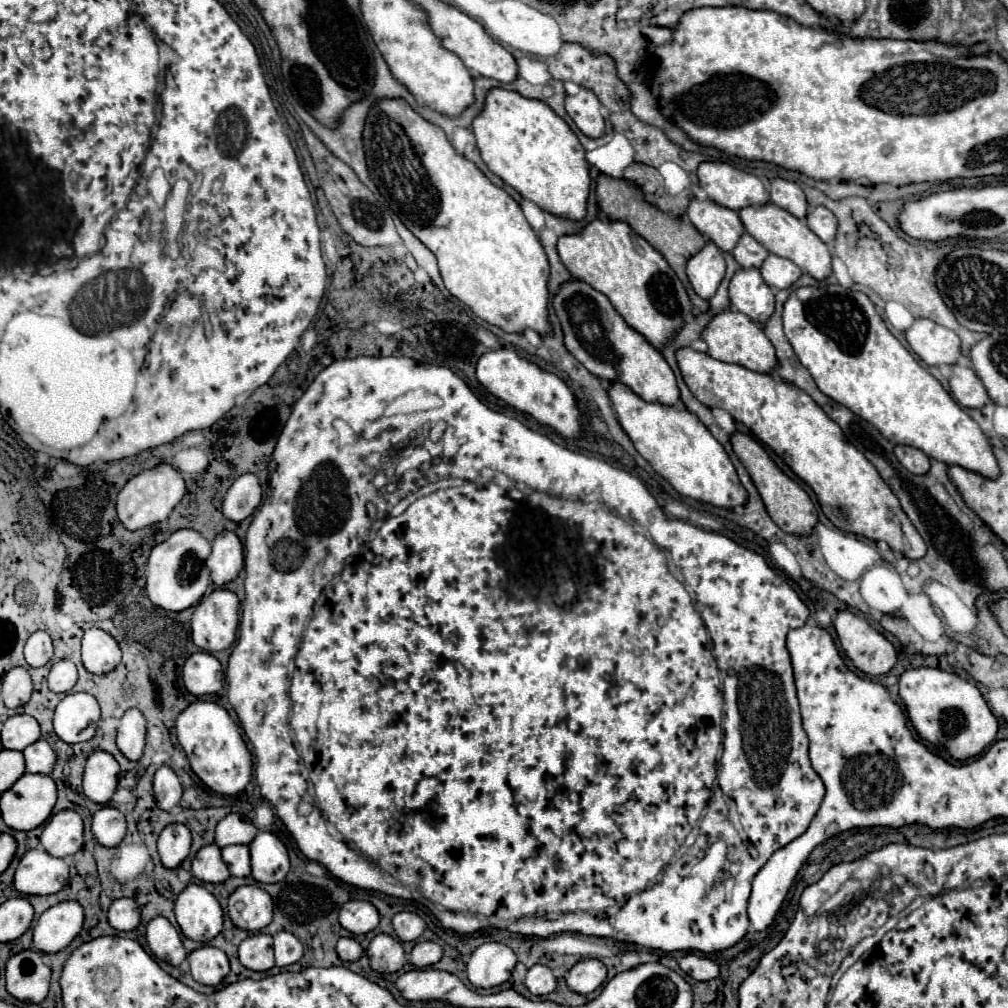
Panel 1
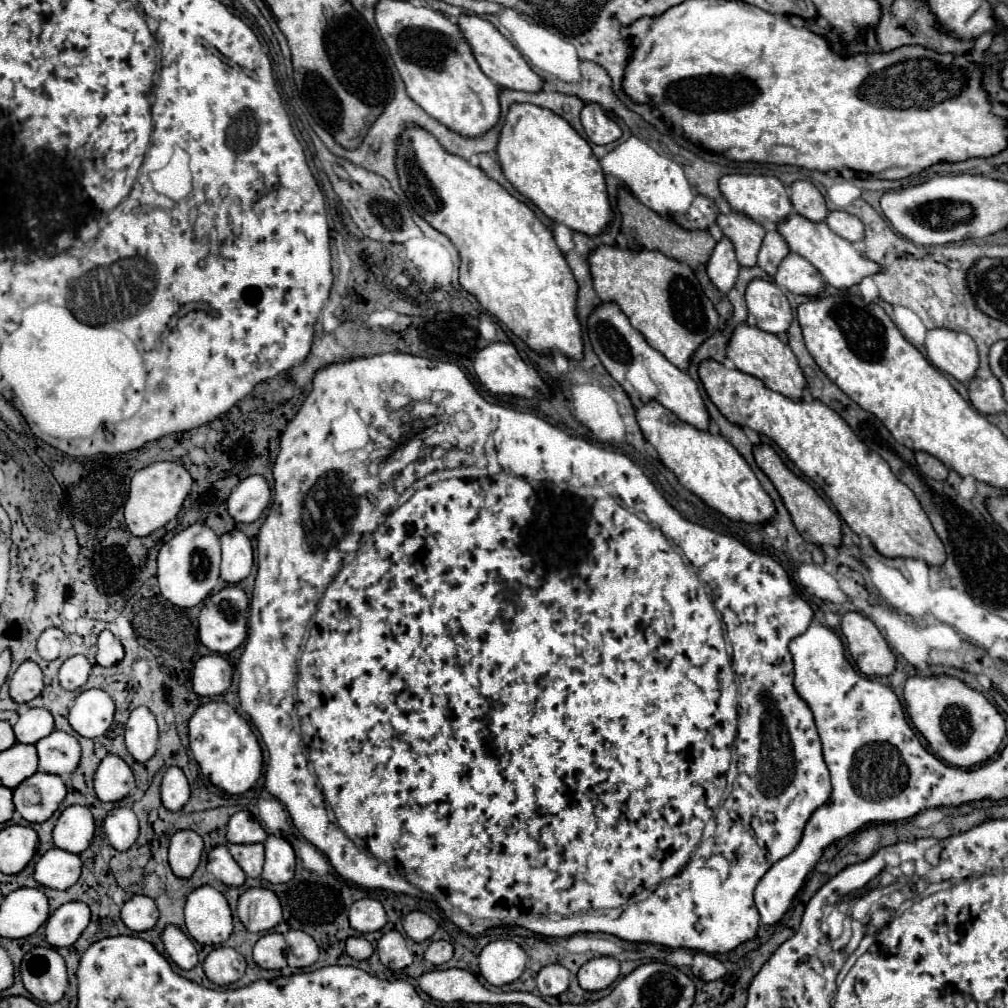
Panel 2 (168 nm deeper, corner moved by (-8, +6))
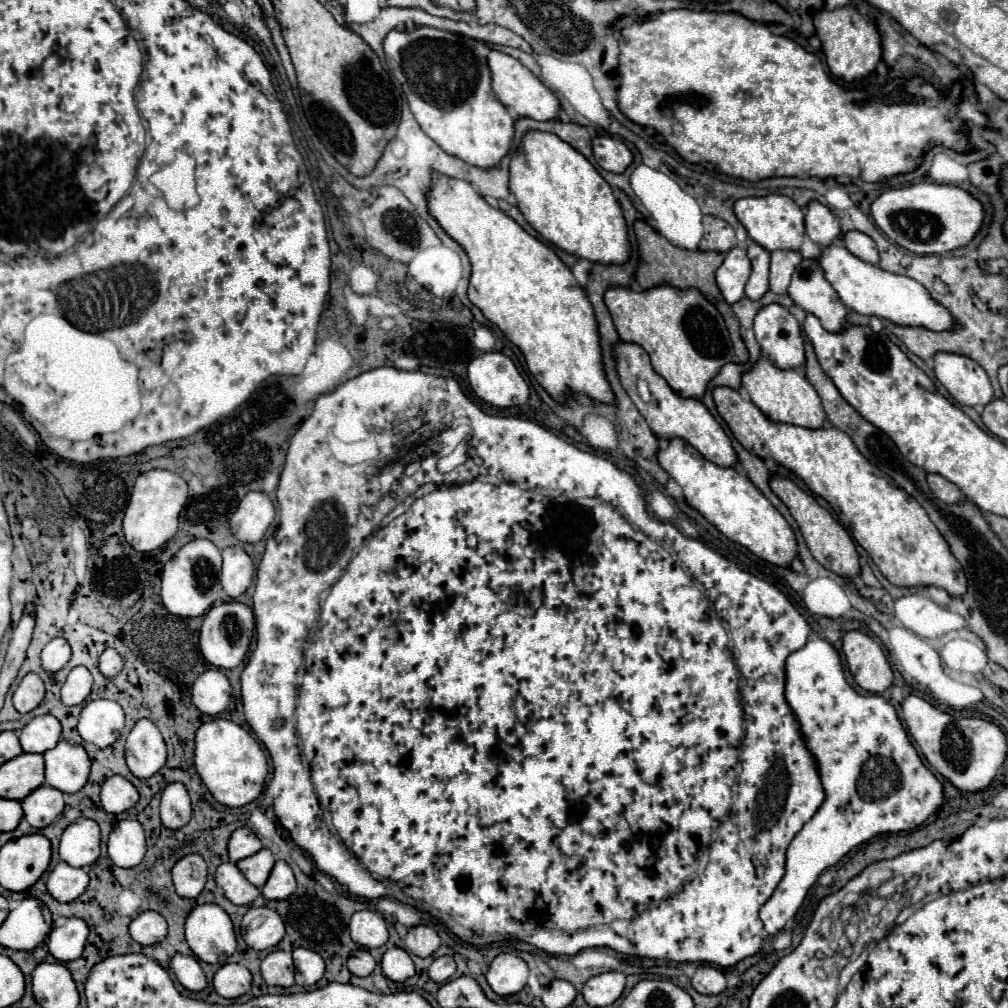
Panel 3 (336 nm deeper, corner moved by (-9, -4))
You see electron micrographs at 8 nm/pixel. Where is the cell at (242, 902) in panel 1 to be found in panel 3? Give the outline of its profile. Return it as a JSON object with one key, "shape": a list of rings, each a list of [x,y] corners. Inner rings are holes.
{"shape":[[[250,907],[240,923],[242,939],[256,951],[264,951],[280,943],[284,937],[284,923],[270,907]]]}

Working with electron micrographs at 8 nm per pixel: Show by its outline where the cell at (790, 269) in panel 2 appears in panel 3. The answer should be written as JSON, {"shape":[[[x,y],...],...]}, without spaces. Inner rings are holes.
{"shape":[[[802,259],[796,267],[788,295],[796,307],[816,315],[828,331],[840,331],[840,323],[846,323],[846,307],[814,259]]]}

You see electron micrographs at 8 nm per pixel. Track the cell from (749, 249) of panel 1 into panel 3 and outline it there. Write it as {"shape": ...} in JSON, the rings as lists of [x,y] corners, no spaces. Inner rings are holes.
{"shape":[[[778,249],[770,253],[770,289],[774,293],[786,293],[792,271],[800,261],[802,261],[802,255],[798,251]]]}

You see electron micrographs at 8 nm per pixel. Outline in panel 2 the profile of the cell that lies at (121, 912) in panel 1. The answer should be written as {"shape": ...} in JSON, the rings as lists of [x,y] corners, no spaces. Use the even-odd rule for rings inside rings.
{"shape":[[[135,895],[123,905],[121,919],[131,931],[141,933],[155,927],[159,919],[159,911],[153,899],[149,899],[147,895]]]}

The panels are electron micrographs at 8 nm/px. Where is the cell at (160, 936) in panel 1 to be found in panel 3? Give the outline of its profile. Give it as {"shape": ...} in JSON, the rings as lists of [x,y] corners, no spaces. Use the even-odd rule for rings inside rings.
{"shape":[[[176,953],[172,957],[172,971],[188,991],[202,991],[206,987],[204,971],[202,971],[200,963],[190,955]]]}

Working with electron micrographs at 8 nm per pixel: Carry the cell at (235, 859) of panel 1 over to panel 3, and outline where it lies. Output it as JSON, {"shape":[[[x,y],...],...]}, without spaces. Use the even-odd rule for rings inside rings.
{"shape":[[[260,849],[256,855],[250,855],[246,859],[240,859],[238,869],[244,873],[244,877],[254,885],[254,887],[262,887],[274,867],[274,855],[268,849]]]}

